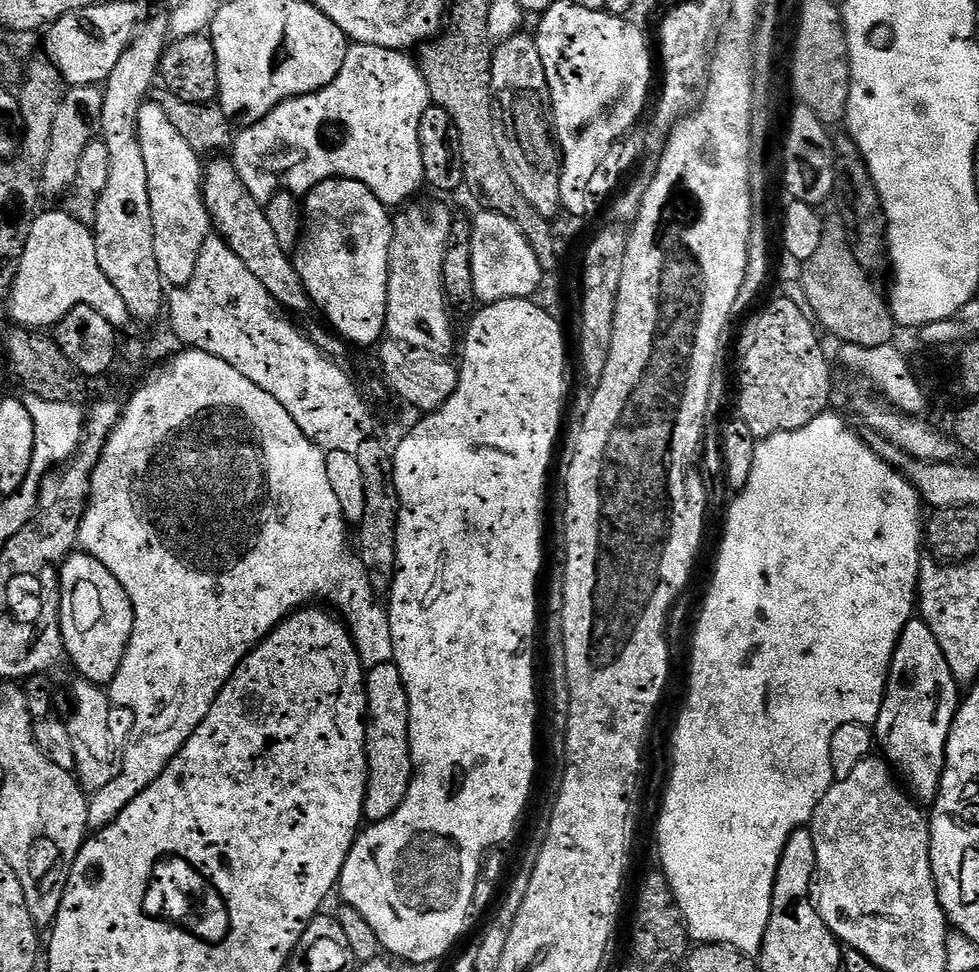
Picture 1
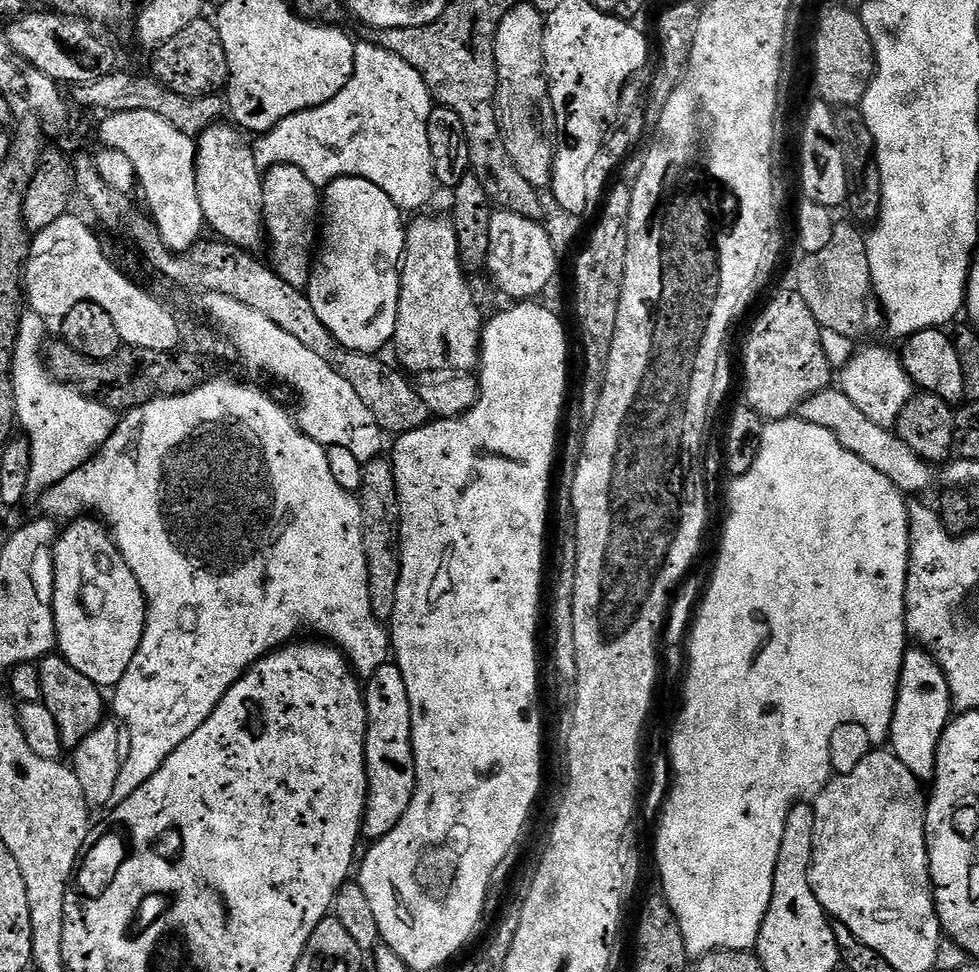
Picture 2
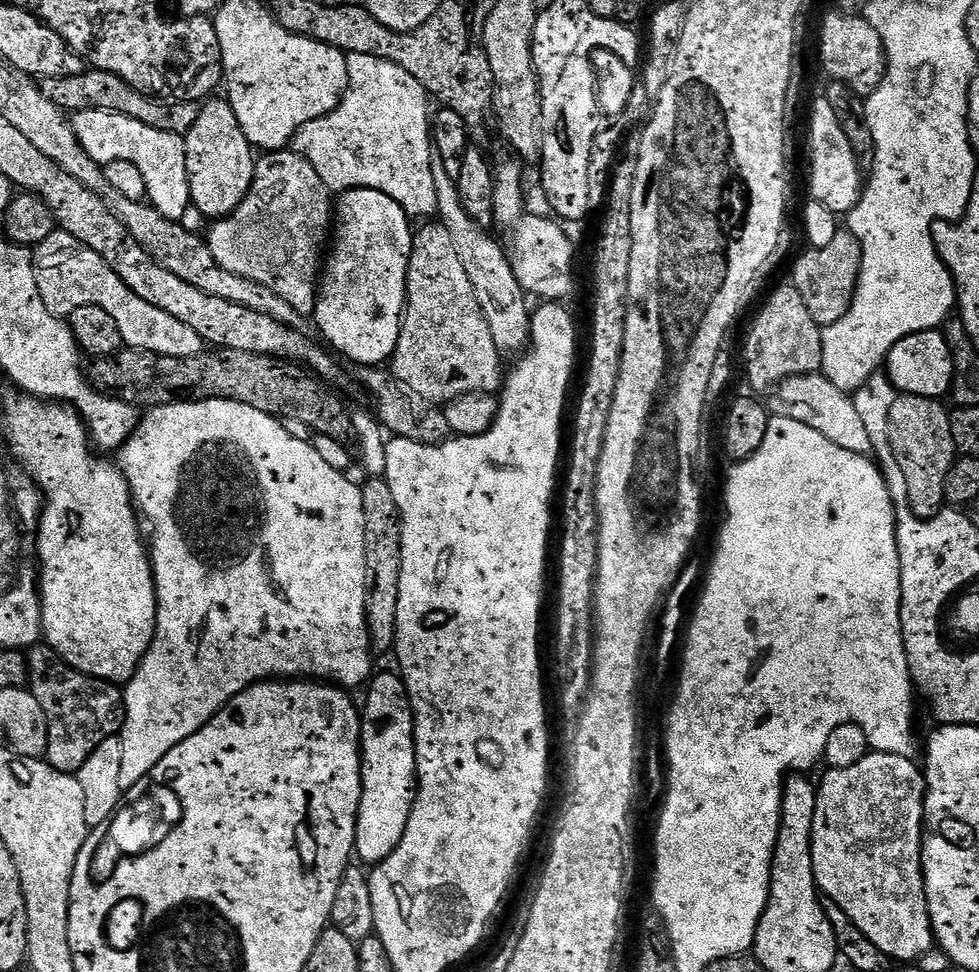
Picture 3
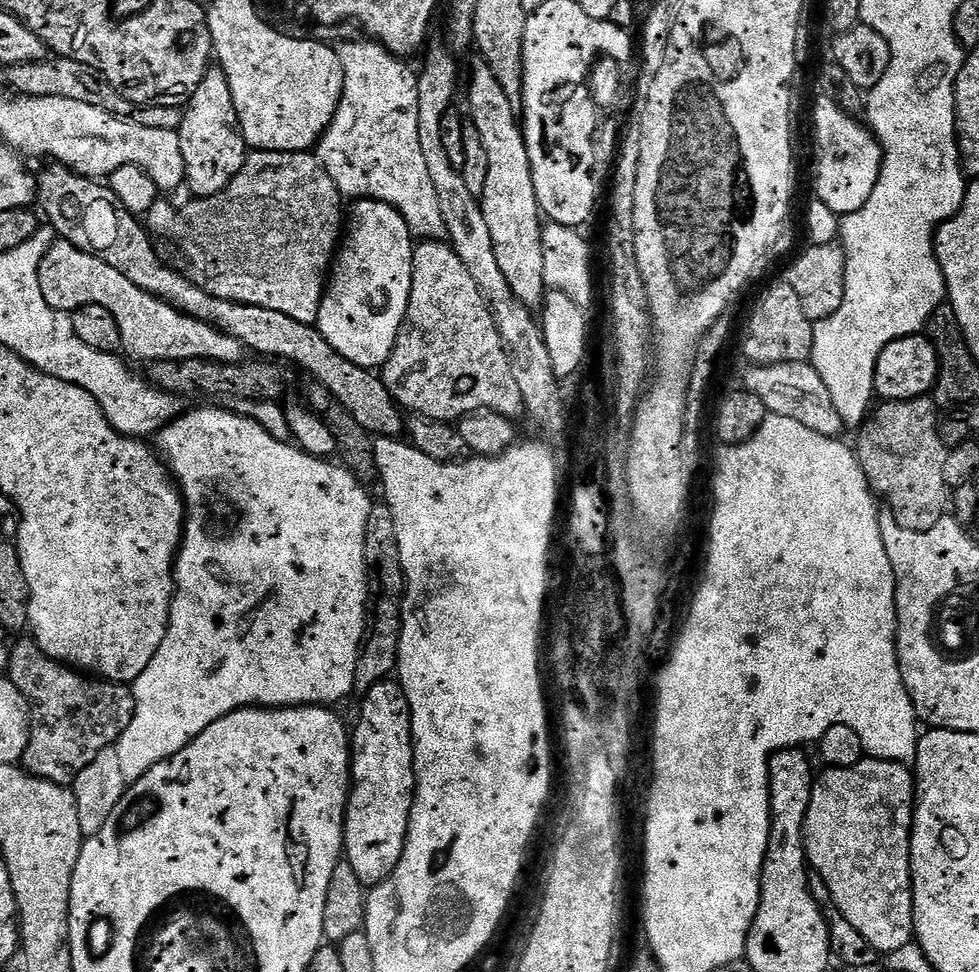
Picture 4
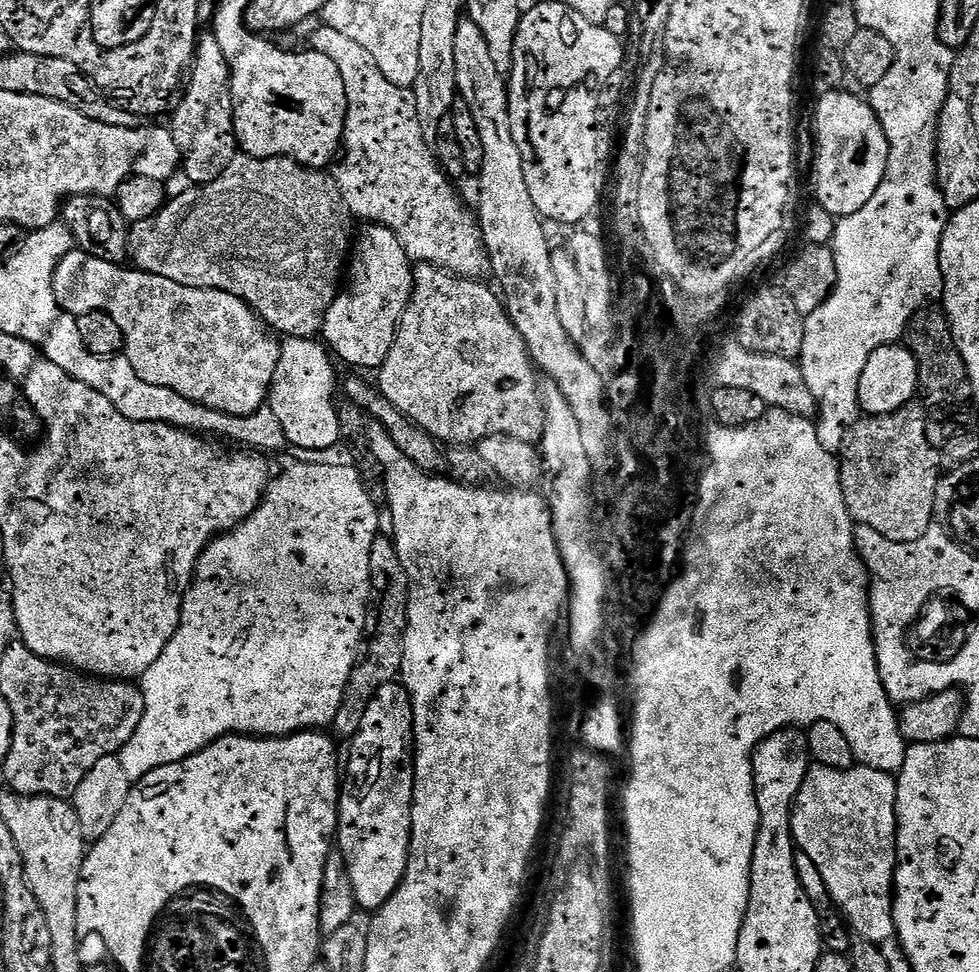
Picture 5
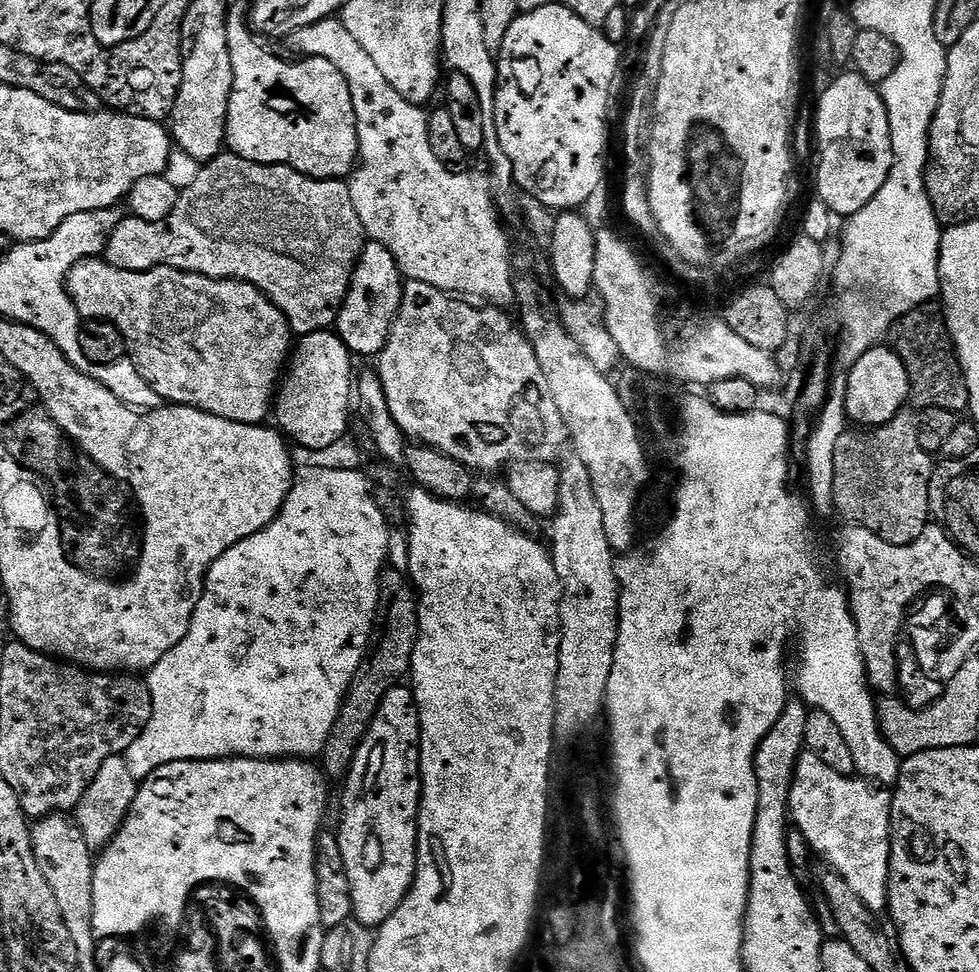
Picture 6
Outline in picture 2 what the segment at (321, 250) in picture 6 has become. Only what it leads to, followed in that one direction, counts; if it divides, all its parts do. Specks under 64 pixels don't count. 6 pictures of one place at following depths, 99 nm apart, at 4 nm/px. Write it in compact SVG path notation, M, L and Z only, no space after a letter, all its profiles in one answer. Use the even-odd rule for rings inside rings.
M273 164L262 176L264 203L262 205L262 221L267 239L272 239L271 267L277 276L282 277L289 288L301 290L308 287L308 273L312 271L314 259L314 233L318 228L318 213L322 208L322 200L318 195L317 185L306 178L301 168L289 164Z

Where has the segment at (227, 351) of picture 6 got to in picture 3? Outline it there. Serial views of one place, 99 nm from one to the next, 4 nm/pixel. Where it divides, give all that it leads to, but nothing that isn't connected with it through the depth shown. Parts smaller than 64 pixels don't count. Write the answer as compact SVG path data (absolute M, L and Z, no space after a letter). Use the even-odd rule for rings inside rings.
M57 230L50 234L50 238L46 238L46 242L36 245L32 254L32 265L34 266L34 278L38 282L38 294L42 298L44 309L52 316L67 318L76 308L87 304L100 304L102 300L100 291L104 287L108 287L109 300L106 301L106 304L111 309L114 322L118 326L121 341L127 347L137 348L139 352L153 352L178 358L186 358L205 351L204 340L198 334L194 334L194 330L190 330L190 326L186 326L186 322L178 322L178 318L170 318L170 314L166 314L166 310L158 310L158 306L150 306L150 302L138 298L138 294L134 294L134 290L124 287L118 274L112 272L112 268L104 263L104 259L99 254L87 248L82 242L78 242L78 238L74 238L70 234Z

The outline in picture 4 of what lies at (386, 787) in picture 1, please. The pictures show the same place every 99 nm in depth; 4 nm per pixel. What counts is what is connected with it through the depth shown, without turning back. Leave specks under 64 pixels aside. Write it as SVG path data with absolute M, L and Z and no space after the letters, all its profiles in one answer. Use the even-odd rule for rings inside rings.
M395 679L379 680L370 691L363 693L364 709L360 721L350 736L352 767L348 806L344 814L344 850L352 875L366 886L375 886L392 875L394 866L402 858L404 840L408 837L408 823L412 813L412 798L416 794L416 767L412 753L412 715L404 689Z

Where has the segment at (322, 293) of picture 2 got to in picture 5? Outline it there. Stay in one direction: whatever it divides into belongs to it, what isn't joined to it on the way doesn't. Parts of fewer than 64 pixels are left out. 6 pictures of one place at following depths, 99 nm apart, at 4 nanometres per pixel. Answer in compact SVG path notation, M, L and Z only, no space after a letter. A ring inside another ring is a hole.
M373 223L365 228L350 253L346 283L324 319L322 336L338 356L356 367L353 369L379 370L394 346L400 319L412 297L414 261L394 230Z

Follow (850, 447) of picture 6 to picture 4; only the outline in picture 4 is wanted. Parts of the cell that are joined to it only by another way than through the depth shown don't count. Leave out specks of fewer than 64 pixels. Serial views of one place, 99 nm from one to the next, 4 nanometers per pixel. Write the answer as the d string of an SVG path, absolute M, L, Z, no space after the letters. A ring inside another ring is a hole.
M919 396L918 399L912 400L894 400L883 401L880 405L871 413L871 416L865 421L865 424L859 431L860 438L858 440L858 446L856 445L857 460L860 463L860 468L863 470L865 478L868 480L869 488L879 498L883 498L888 502L886 504L887 509L895 515L900 516L900 520L904 520L904 524L908 524L908 528L928 528L928 524L935 524L935 522L944 516L944 512L948 505L948 497L950 490L945 482L945 466L946 458L948 457L949 448L945 441L941 438L939 432L939 417L940 412L936 402L928 396Z

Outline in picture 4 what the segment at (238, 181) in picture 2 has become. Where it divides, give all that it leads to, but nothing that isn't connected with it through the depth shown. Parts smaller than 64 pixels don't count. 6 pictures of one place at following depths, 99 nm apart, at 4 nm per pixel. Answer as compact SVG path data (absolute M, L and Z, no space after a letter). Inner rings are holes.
M209 67L198 90L194 90L188 99L183 114L178 133L182 157L185 158L186 183L192 188L193 197L218 194L226 190L238 170L242 170L246 155L244 136L240 133L234 98L230 94L230 82L221 68Z

